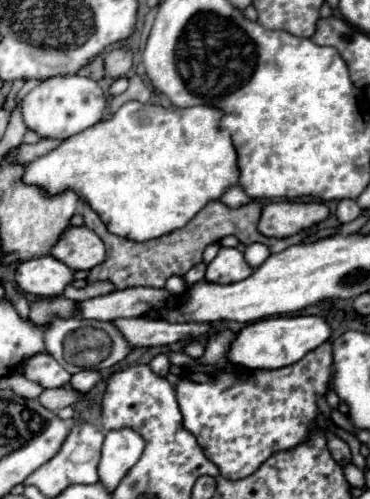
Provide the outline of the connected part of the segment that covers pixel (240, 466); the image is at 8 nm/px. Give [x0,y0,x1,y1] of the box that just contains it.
[176,330,334,480]

